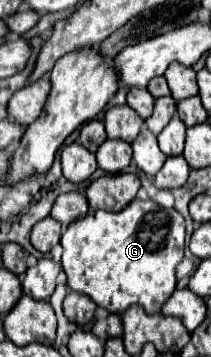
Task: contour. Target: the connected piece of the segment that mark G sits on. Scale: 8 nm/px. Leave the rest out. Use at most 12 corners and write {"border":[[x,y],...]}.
{"border":[[150,199],[60,239],[68,287],[110,313],[160,313],[184,217]]}

